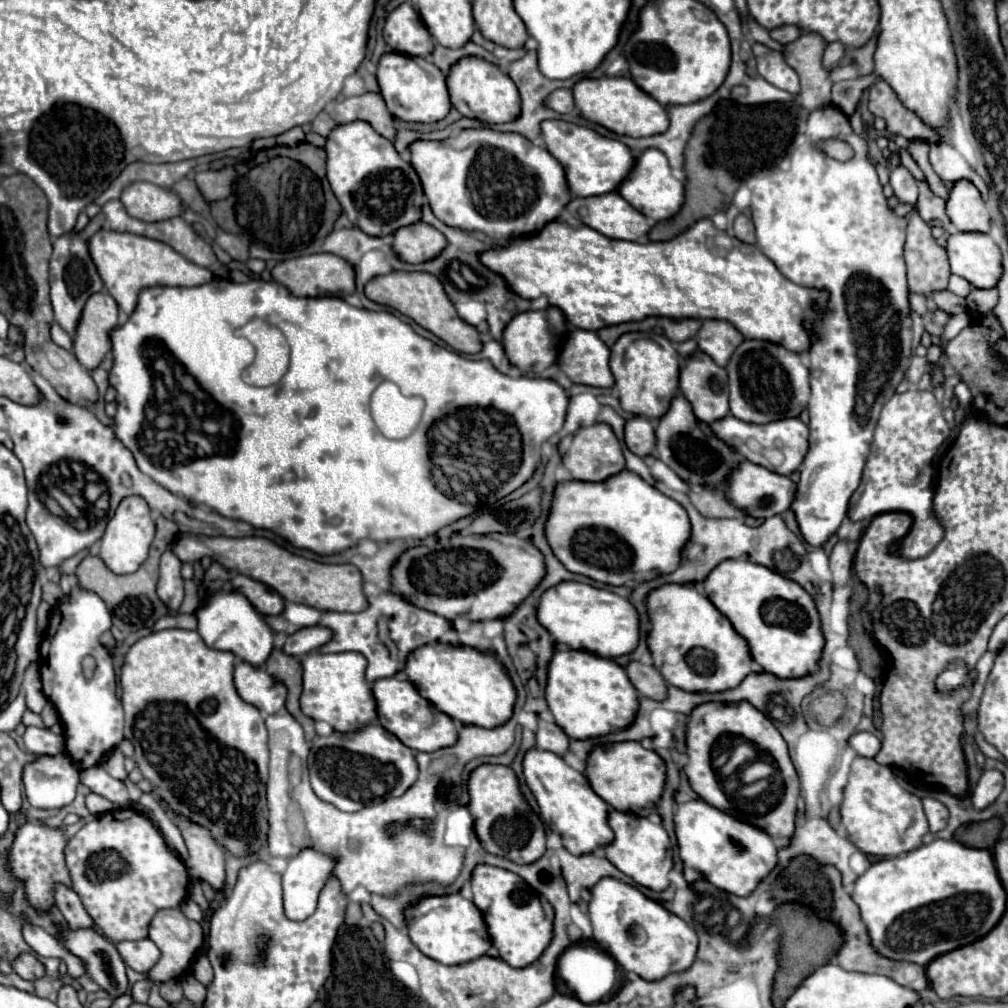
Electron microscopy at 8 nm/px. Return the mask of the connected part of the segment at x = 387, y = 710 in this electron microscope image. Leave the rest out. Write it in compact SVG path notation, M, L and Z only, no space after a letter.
M387 677L373 683L373 695L377 699L377 715L379 723L391 731L403 745L407 745L413 751L425 751L433 753L437 749L455 745L457 741L457 727L449 715L439 711L431 701L423 699L411 681Z

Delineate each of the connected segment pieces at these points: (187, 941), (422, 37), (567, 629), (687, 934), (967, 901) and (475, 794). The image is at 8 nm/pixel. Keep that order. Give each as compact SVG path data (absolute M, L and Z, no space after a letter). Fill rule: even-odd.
M163 909L153 917L153 921L149 925L149 939L159 947L161 959L147 973L147 977L151 981L157 981L157 983L177 981L187 973L193 959L201 951L201 947L203 947L203 929L201 929L201 923L187 919L179 909Z
M403 3L389 13L383 35L391 49L411 57L427 57L435 47L431 33L425 29L419 13L409 3Z
M563 581L561 585L547 589L539 601L537 619L557 643L607 659L631 655L639 643L639 613L633 603L613 591L597 589L585 583Z
M605 877L591 889L589 917L599 947L625 971L633 971L645 981L657 981L665 973L687 971L697 959L697 933L661 903L647 899L639 889L619 879Z
M935 839L895 859L881 859L873 863L855 881L855 891L851 897L861 909L861 919L869 929L873 947L889 959L919 965L929 965L935 957L985 937L999 923L1007 901L991 849L971 849L947 839Z
M477 767L469 777L469 795L469 809L475 819L475 831L485 851L523 865L535 863L545 853L545 825L541 817L525 801L519 787L519 779L511 767Z

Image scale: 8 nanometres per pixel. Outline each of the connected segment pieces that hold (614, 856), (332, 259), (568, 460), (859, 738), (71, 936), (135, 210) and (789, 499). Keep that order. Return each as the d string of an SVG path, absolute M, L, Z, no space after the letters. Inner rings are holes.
M611 809L609 825L615 833L615 839L605 847L607 859L637 885L653 891L665 891L669 887L669 871L673 869L673 849L671 839L663 829L660 815L652 813L649 817L637 817L633 813L621 813Z
M315 253L279 263L271 271L273 279L285 285L297 297L347 297L355 293L355 269L345 259L331 253Z
M597 423L591 427L581 427L579 431L563 437L559 441L559 453L563 457L563 465L577 481L591 481L601 483L625 469L625 457L619 439L615 437L613 429L605 423Z
M855 733L849 739L849 745L863 757L875 757L881 749L881 741L873 733Z
M79 929L79 931L65 931L63 945L73 955L83 959L87 965L87 975L99 983L111 999L123 995L129 987L123 959L109 939L105 939L95 929Z
M131 183L121 195L121 203L131 217L141 221L165 221L185 211L179 195L153 183Z
M741 461L739 469L733 471L729 475L729 481L727 481L727 497L729 497L729 501L733 505L741 507L747 515L763 517L763 519L785 513L793 503L795 491L797 491L797 485L789 477L773 473L773 471L769 471L769 469L761 467L761 465L751 463L751 461Z

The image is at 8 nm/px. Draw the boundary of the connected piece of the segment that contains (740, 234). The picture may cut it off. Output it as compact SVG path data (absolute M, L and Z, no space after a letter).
M739 215L735 219L735 225L733 225L733 231L735 231L735 237L739 241L745 241L749 245L755 245L755 227L753 227L753 221L747 217L747 215Z

